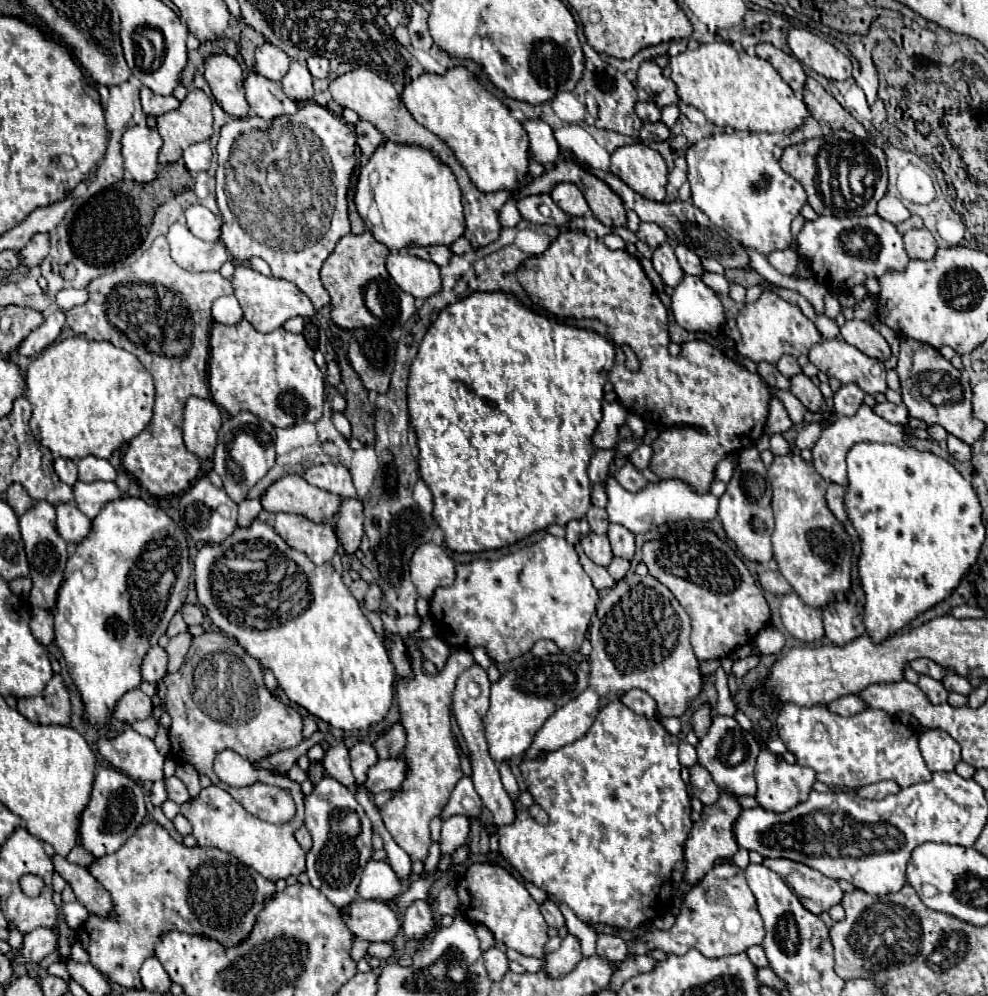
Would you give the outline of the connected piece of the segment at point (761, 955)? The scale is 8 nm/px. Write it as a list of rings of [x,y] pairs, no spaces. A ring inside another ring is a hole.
[[[751,946],[751,948],[747,950],[747,956],[749,956],[749,960],[751,960],[757,968],[765,968],[765,966],[769,966],[769,962],[767,962],[765,952],[763,952],[761,946]]]

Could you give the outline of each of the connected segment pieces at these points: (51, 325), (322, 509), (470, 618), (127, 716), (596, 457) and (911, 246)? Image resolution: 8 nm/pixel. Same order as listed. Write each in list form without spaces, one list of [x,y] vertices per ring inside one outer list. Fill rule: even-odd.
[[[55,310],[53,314],[49,314],[45,318],[45,322],[33,330],[17,348],[19,356],[37,356],[41,350],[45,350],[49,344],[53,344],[57,340],[57,336],[61,334],[61,328],[65,324],[65,314],[61,310]]]
[[[293,474],[271,484],[261,496],[261,502],[267,512],[301,514],[313,522],[321,522],[331,520],[339,512],[343,500],[337,494],[315,488]]]
[[[547,534],[539,542],[507,554],[497,562],[473,560],[469,564],[457,564],[455,584],[449,588],[437,588],[429,602],[429,608],[435,630],[439,632],[439,636],[449,638],[447,644],[451,648],[473,650],[481,646],[489,654],[491,662],[501,664],[529,652],[531,646],[543,638],[553,640],[563,654],[579,652],[589,628],[589,620],[595,614],[597,600],[597,590],[593,588],[591,578],[581,568],[575,546],[569,544],[565,538]]]
[[[133,688],[123,694],[123,698],[113,708],[113,718],[119,722],[133,724],[135,720],[145,720],[153,712],[149,696],[145,696],[139,688]]]
[[[595,450],[591,464],[589,464],[591,484],[605,484],[607,482],[607,474],[609,474],[609,466],[613,462],[613,456],[615,456],[613,450]]]
[[[927,228],[921,230],[909,230],[903,234],[905,250],[909,258],[919,258],[919,260],[931,260],[937,250],[937,242],[933,234]]]

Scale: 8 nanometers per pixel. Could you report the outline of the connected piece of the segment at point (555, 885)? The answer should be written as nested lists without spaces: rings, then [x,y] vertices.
[[[621,700],[609,702],[605,708],[599,710],[593,726],[589,728],[589,732],[575,740],[573,744],[567,744],[555,752],[543,754],[539,760],[529,760],[521,764],[521,772],[527,778],[527,786],[531,796],[535,798],[535,802],[549,814],[549,824],[541,826],[537,824],[529,814],[517,814],[515,822],[505,824],[497,830],[497,838],[499,838],[499,854],[509,862],[509,866],[513,870],[517,870],[525,880],[531,880],[537,888],[545,890],[547,894],[553,894],[559,902],[565,902],[579,920],[587,922],[587,924],[605,924],[605,926],[613,926],[613,928],[621,928],[621,930],[633,930],[645,922],[653,922],[659,914],[669,912],[673,906],[673,886],[671,886],[671,872],[677,864],[677,860],[683,860],[683,848],[685,848],[685,840],[691,832],[691,804],[689,804],[689,794],[685,788],[685,782],[679,776],[679,760],[677,760],[677,746],[679,746],[679,738],[669,734],[657,720],[635,714],[631,708],[623,706]]]

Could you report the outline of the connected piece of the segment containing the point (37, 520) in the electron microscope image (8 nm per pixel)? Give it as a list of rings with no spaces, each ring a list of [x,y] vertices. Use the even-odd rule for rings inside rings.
[[[35,502],[31,506],[31,510],[27,510],[19,518],[19,526],[21,526],[25,550],[27,550],[27,560],[29,560],[29,566],[31,566],[31,580],[33,580],[31,604],[39,606],[39,608],[45,608],[45,610],[51,610],[51,608],[55,608],[57,590],[61,586],[63,570],[65,570],[65,562],[67,562],[67,542],[59,536],[57,528],[55,528],[55,508],[53,508],[53,504]]]

